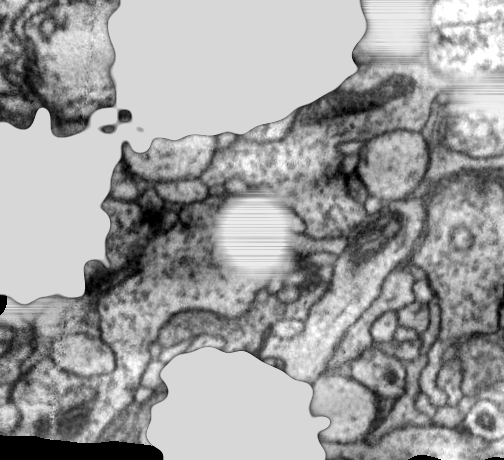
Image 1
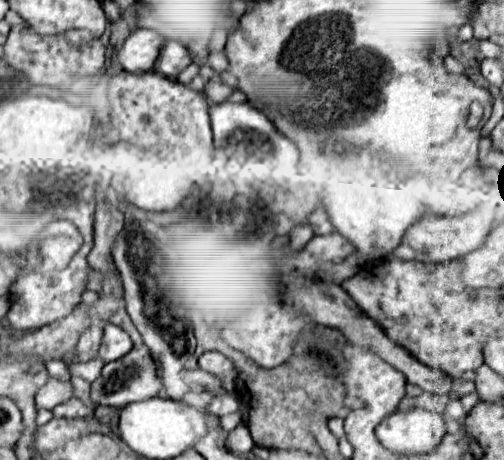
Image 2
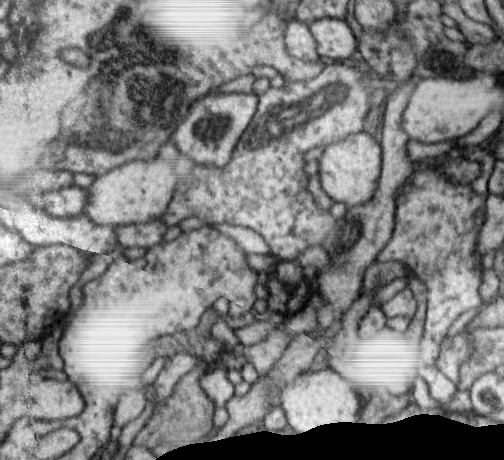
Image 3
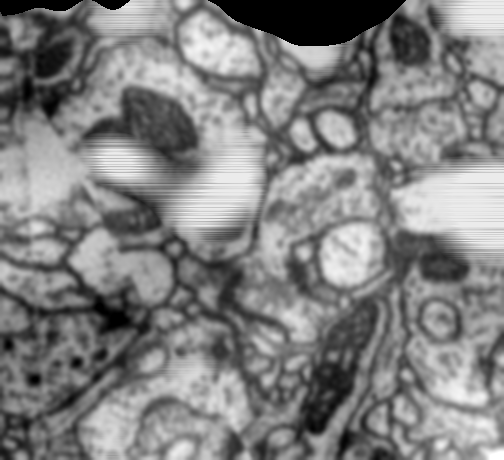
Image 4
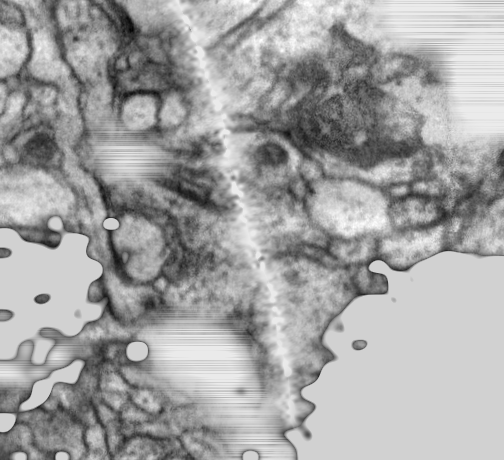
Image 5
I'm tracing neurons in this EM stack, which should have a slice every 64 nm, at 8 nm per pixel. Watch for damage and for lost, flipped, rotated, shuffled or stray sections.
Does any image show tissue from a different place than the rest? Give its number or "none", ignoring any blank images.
none

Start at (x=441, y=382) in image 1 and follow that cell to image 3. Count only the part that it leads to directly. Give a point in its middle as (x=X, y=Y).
(x=453, y=351)

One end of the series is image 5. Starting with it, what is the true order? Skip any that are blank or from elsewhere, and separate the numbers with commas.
5, 3, 1, 4, 2

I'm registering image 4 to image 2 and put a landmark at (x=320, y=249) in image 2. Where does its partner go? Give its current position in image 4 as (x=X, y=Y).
(x=176, y=324)

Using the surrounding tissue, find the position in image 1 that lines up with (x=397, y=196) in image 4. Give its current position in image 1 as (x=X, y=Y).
(x=441, y=112)

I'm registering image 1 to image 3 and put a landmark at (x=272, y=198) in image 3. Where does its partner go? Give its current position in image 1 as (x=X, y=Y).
(x=313, y=179)

